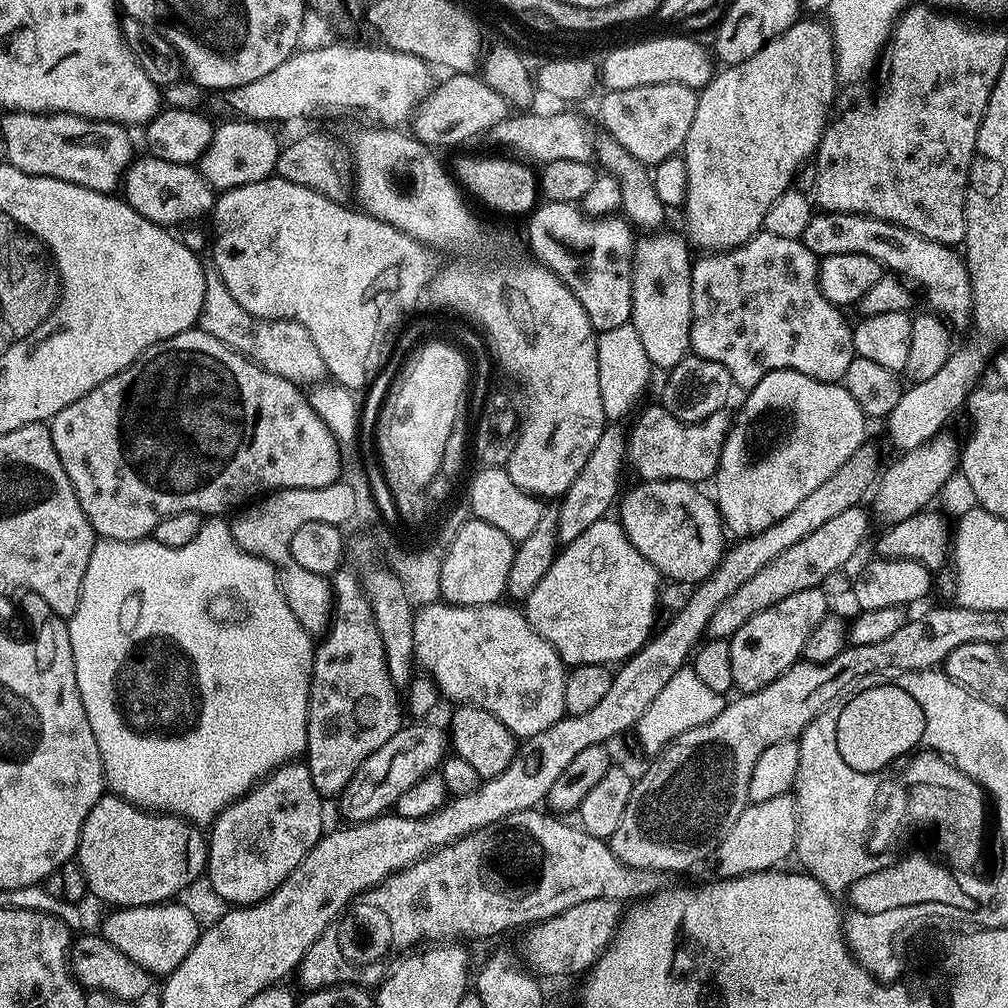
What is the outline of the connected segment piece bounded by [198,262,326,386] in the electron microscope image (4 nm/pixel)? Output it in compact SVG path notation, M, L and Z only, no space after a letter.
M211 262L204 264L204 277L206 298L198 321L198 327L203 332L218 338L218 342L230 346L234 351L241 352L270 374L278 374L278 378L286 378L297 386L315 386L325 379L322 354L318 354L318 346L314 338L310 338L310 330L306 330L306 326L293 320L258 318L250 314L250 310L242 310L234 294L226 290L226 282L222 282L215 264Z

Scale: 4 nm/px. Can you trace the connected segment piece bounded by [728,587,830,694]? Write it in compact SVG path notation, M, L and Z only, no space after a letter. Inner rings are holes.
M819 587L790 594L790 598L782 598L782 602L762 610L762 614L754 614L754 618L750 618L750 622L746 622L746 626L728 640L730 667L734 674L733 689L747 694L773 684L790 665L803 657L806 638L814 634L829 612L828 596Z

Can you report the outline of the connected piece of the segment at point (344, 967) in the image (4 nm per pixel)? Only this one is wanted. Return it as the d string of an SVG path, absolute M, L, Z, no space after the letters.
M531 808L530 810L522 810L518 814L510 814L506 818L502 818L502 822L494 822L490 826L482 826L482 830L474 830L470 834L466 834L461 840L455 840L452 844L447 844L444 848L439 848L436 852L422 857L418 862L411 864L409 868L403 868L401 872L395 872L390 878L383 880L378 886L374 886L368 892L363 892L361 896L356 897L330 926L326 926L326 930L314 942L314 946L310 946L310 950L306 950L306 954L300 960L298 969L298 977L300 976L300 984L304 990L308 992L317 992L320 988L329 988L335 984L358 984L361 986L376 986L383 981L386 973L390 968L390 959L392 948L404 948L408 950L415 949L417 946L423 945L425 942L456 942L460 936L473 936L474 939L480 940L483 936L500 936L507 928L520 928L539 924L542 920L549 920L558 914L562 914L562 910L570 910L570 906L578 906L578 902L590 902L590 898L610 898L611 900L619 900L621 902L639 902L649 896L656 895L657 892L663 892L673 887L673 877L666 872L658 870L646 870L638 866L626 866L626 862L619 860L612 852L609 841L599 840L590 834L586 834L584 829L575 823L563 824L563 819L557 818L555 815L549 814L547 811Z

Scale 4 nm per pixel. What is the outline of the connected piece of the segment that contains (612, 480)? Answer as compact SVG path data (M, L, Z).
M620 426L605 427L602 438L598 438L598 446L594 446L594 450L590 450L590 458L586 458L586 466L578 470L578 478L574 478L574 482L570 482L564 495L559 497L560 512L555 513L555 518L556 539L561 545L574 542L578 534L590 530L594 522L605 519L611 508L613 511L622 492L620 475L623 474L624 468L626 469L627 454L628 441L625 429L620 429Z

